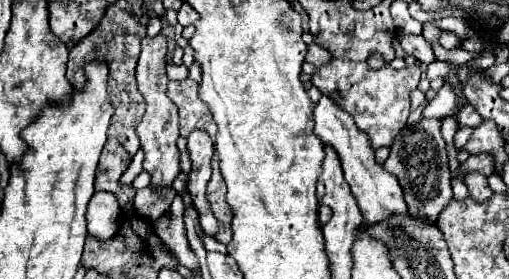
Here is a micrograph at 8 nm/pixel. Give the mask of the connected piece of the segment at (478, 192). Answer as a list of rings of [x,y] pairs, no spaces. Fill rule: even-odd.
[[[469,172],[467,176],[465,176],[465,184],[467,184],[467,188],[469,188],[469,194],[471,194],[471,198],[473,200],[487,200],[491,194],[493,194],[493,190],[489,188],[489,184],[487,184],[487,178],[485,176],[481,176],[481,172]]]

